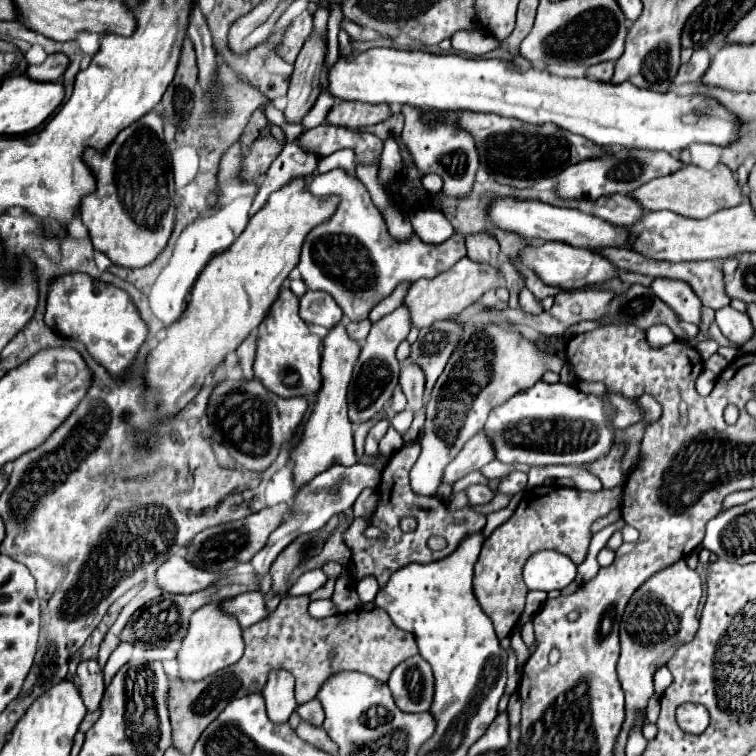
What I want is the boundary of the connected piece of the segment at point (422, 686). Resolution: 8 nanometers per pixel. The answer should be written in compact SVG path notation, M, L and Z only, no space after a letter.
M419 654L403 660L391 672L387 686L403 712L425 712L433 704L435 678L431 666Z

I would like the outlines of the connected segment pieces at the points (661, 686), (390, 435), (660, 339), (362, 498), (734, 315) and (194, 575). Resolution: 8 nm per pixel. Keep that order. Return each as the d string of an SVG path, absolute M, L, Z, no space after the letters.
M659 666L657 670L655 670L655 676L653 676L653 684L655 684L655 692L657 694L663 694L665 692L665 688L671 684L671 672L665 668L665 666Z
M389 428L387 434L385 434L385 436L381 438L381 442L379 442L379 452L381 452L383 456L391 458L403 444L405 444L405 442L403 442L403 438L399 436L399 432L395 432L395 428Z
M655 326L655 328L649 328L647 332L647 342L653 346L653 348L661 348L665 344L671 344L675 340L673 332L667 328L667 326Z
M367 488L367 490L363 490L359 494L359 498L355 500L351 510L353 510L355 518L363 518L365 520L365 518L369 518L375 512L375 508L377 508L377 492Z
M731 306L717 310L717 326L737 346L743 346L753 336L753 326L749 316L743 312L737 312Z
M171 556L171 560L157 570L159 586L171 594L193 594L213 586L217 580L219 576L215 572L201 570L181 556Z

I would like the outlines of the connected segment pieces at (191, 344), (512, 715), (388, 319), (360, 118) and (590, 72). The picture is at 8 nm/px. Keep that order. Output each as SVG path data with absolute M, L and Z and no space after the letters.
M295 180L295 184L273 192L271 200L249 220L243 236L239 236L227 252L207 262L207 268L193 284L187 310L175 324L167 326L165 338L151 350L145 380L153 390L149 398L159 404L161 416L173 416L185 408L217 364L257 330L275 302L283 280L297 266L303 236L307 236L315 224L329 220L335 212L337 200L319 200L303 192L305 182L307 180Z
M514 693L513 695L511 695L506 710L511 726L516 726L520 723L521 706L522 705L518 693Z
M399 306L397 310L383 316L381 320L377 320L371 326L369 336L365 338L365 344L361 346L361 354L359 354L357 364L355 364L353 378L351 378L349 392L347 392L349 418L353 422L371 420L391 398L393 388L397 386L397 380L399 380L399 370L401 370L399 362L395 358L395 348L399 346L401 340L407 338L411 326L413 326L411 324L411 312L405 306Z
M339 102L327 112L327 122L333 126L345 126L351 130L379 124L389 118L387 104L355 104Z
M603 62L603 64L597 64L597 66L587 68L585 70L585 76L587 78L601 80L601 82L609 82L611 76L613 76L613 68L615 68L615 62Z

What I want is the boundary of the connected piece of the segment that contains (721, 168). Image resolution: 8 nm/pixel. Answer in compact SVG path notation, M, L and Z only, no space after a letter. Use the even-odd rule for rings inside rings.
M693 164L683 166L681 170L677 170L669 176L655 178L655 180L643 184L631 196L635 200L639 200L645 210L653 210L653 212L671 210L671 212L677 212L687 218L707 218L721 208L733 208L743 202L743 192L737 182L737 176L725 164L717 164L713 170L705 170L705 168L699 168Z

